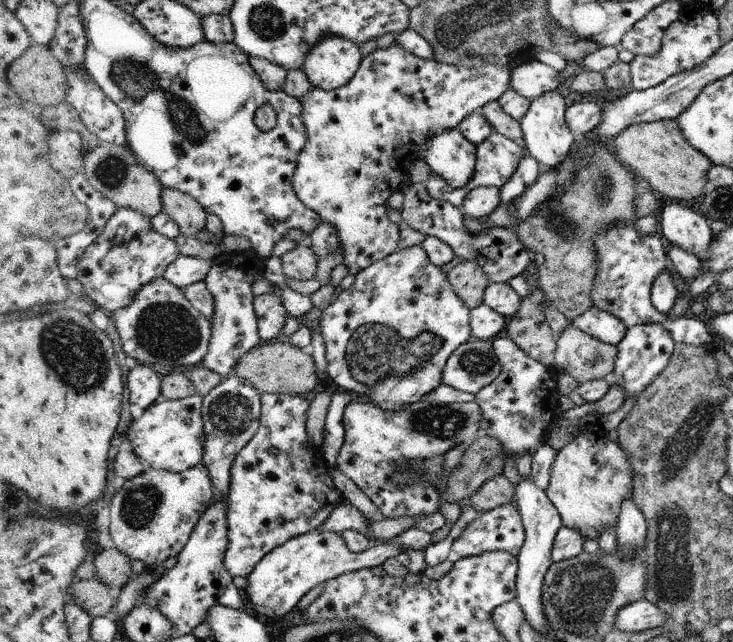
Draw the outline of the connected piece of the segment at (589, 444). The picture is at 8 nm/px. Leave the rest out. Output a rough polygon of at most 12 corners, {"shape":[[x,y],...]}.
{"shape":[[598,428],[557,450],[546,496],[597,540],[632,498],[631,455]]}

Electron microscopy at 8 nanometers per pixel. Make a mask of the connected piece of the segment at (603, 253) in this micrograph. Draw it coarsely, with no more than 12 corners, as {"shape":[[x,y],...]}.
{"shape":[[634,221],[598,234],[591,299],[628,329],[660,324],[675,343],[712,342],[707,320],[651,302],[667,270],[660,232]]}

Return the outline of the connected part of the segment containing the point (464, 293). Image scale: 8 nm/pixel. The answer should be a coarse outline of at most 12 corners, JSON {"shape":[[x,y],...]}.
{"shape":[[461,260],[447,272],[468,307],[482,305],[488,274],[479,263]]}

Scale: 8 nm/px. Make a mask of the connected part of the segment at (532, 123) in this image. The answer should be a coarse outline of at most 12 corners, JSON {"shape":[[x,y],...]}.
{"shape":[[553,89],[519,120],[542,169],[571,153],[566,102]]}

